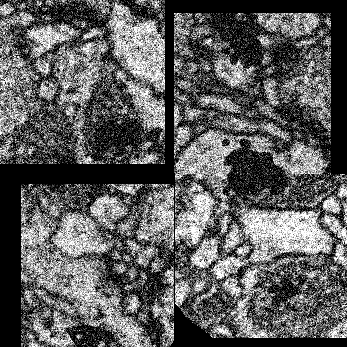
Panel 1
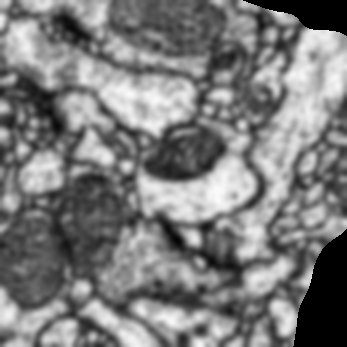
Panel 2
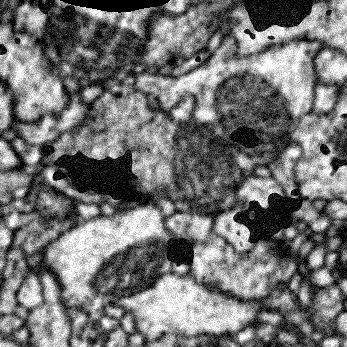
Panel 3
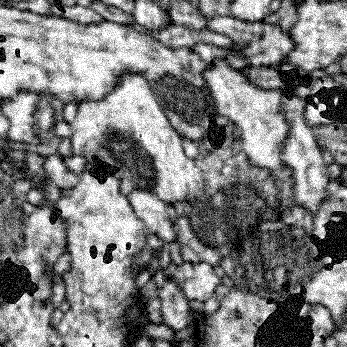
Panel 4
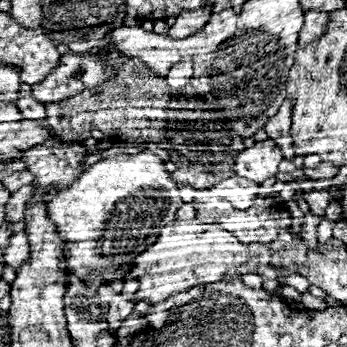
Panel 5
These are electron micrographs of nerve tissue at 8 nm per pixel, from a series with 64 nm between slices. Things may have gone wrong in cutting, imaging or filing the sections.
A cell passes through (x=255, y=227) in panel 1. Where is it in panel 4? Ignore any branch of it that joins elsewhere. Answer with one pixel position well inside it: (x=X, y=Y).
(x=103, y=312)

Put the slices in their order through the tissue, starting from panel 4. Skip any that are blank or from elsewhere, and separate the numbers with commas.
4, 2, 5, 3, 1

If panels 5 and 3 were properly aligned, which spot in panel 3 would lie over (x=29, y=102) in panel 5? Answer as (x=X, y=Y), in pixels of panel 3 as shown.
(x=24, y=142)

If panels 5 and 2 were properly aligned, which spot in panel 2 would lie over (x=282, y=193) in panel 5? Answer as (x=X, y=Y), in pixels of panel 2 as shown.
(x=41, y=125)

